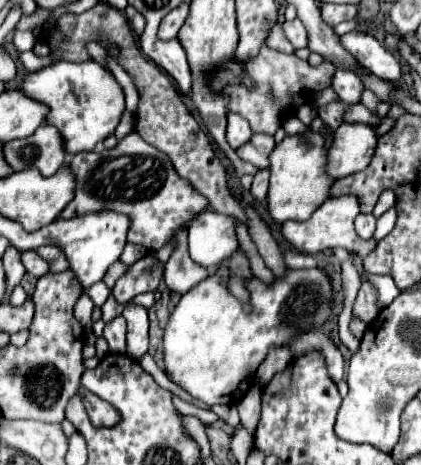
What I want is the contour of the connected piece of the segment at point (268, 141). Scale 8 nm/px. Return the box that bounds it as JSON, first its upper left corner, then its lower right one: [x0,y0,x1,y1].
[237,134,275,168]

